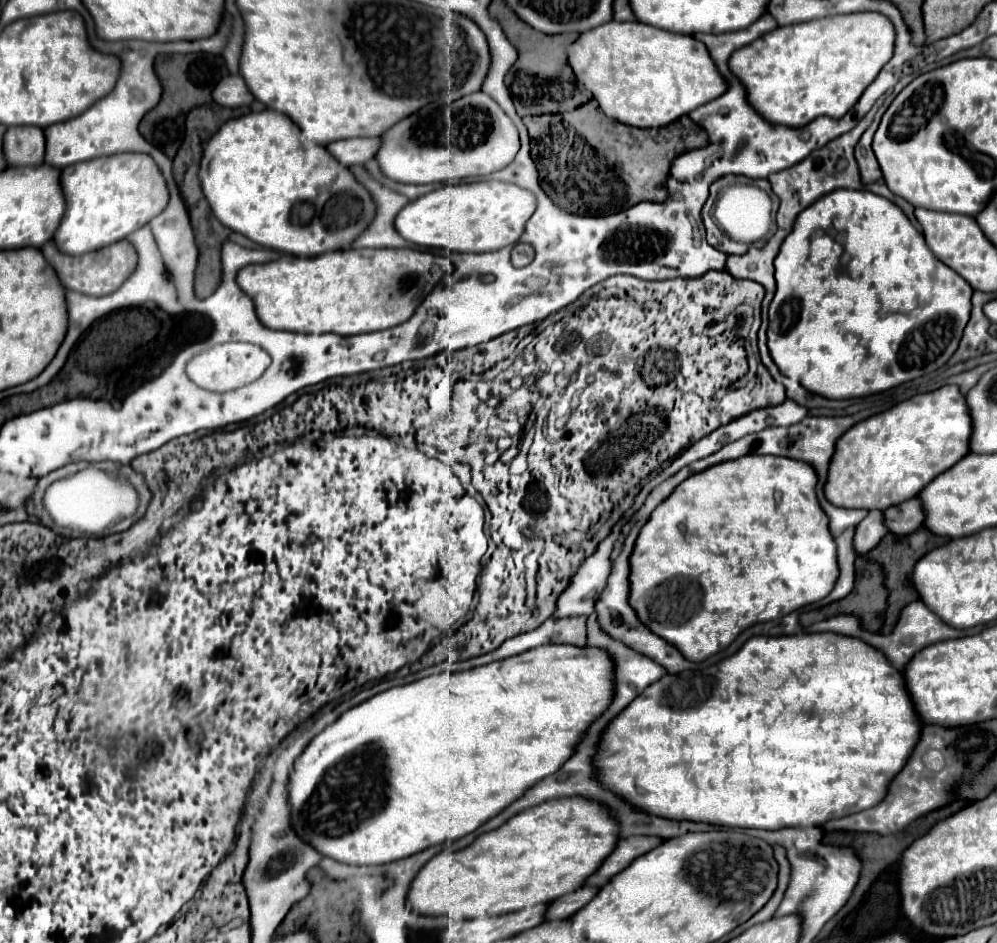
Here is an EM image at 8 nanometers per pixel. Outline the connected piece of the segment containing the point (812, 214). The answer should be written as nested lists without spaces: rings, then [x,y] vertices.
[[[835,189],[829,195],[821,197],[821,201],[815,201],[813,205],[809,205],[809,209],[801,211],[801,217],[797,217],[793,231],[789,233],[789,237],[785,237],[781,251],[775,259],[775,279],[777,279],[777,293],[771,301],[769,329],[767,329],[767,337],[769,337],[767,345],[769,345],[771,357],[785,377],[799,381],[811,393],[823,395],[827,399],[867,397],[867,395],[887,391],[905,381],[917,379],[921,375],[927,375],[939,369],[957,351],[957,345],[963,337],[963,329],[971,313],[971,295],[973,295],[971,285],[961,275],[953,273],[953,269],[945,267],[943,261],[939,261],[933,255],[933,251],[925,243],[923,233],[919,233],[911,225],[911,221],[895,203],[871,191],[849,191],[849,189],[837,191]]]

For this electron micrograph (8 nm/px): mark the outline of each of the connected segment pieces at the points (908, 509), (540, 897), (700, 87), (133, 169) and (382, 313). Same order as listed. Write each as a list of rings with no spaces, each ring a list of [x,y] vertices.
[[[909,499],[901,505],[893,505],[883,511],[885,527],[893,535],[909,535],[917,531],[923,523],[923,509],[919,499]]]
[[[583,797],[545,801],[537,807],[517,813],[499,829],[481,833],[465,849],[459,851],[445,849],[439,855],[435,855],[427,865],[421,867],[421,871],[411,881],[407,893],[409,911],[423,917],[447,915],[455,921],[463,921],[483,915],[493,917],[515,913],[539,903],[551,903],[553,899],[571,893],[573,889],[579,889],[583,885],[585,877],[589,877],[593,869],[597,869],[601,861],[615,849],[617,831],[619,831],[617,821],[609,817],[609,811],[605,807],[597,803],[593,805],[593,801],[587,801]]]
[[[609,21],[597,29],[591,29],[589,33],[581,33],[579,39],[567,47],[567,61],[577,81],[581,81],[581,85],[585,85],[585,89],[593,93],[599,109],[607,117],[631,127],[647,129],[669,125],[681,115],[687,115],[693,109],[709,103],[713,97],[719,97],[727,89],[723,77],[717,73],[717,67],[707,53],[707,47],[701,41],[689,35],[669,33],[637,21]]]
[[[121,153],[111,157],[99,157],[69,165],[61,171],[61,191],[65,197],[65,213],[53,235],[55,247],[65,255],[81,255],[103,249],[105,245],[125,239],[135,229],[147,225],[157,213],[161,213],[169,201],[165,179],[149,155],[143,153]]]
[[[349,249],[329,251],[319,257],[281,257],[263,265],[247,265],[237,273],[237,285],[253,299],[257,319],[269,329],[297,333],[359,335],[405,323],[431,289],[451,273],[449,259],[415,249]]]

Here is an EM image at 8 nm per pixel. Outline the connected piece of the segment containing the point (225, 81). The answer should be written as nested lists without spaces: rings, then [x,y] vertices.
[[[225,75],[211,91],[211,97],[215,103],[223,107],[241,107],[249,105],[253,101],[253,95],[245,87],[243,79],[239,75]]]

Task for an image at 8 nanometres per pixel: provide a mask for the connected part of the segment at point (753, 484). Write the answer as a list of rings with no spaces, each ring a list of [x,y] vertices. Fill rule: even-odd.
[[[745,455],[741,459],[725,461],[725,463],[719,463],[715,467],[709,467],[701,473],[693,473],[691,477],[687,477],[681,485],[677,485],[677,489],[669,495],[669,499],[665,499],[651,513],[649,521],[643,525],[643,529],[635,541],[633,553],[629,557],[629,561],[631,561],[629,605],[635,609],[639,621],[645,623],[651,633],[657,633],[657,637],[661,637],[661,639],[669,641],[673,647],[677,647],[681,651],[681,655],[685,655],[685,659],[705,661],[707,657],[723,651],[743,629],[755,625],[755,623],[761,623],[761,621],[785,617],[803,605],[809,605],[809,603],[815,603],[815,601],[821,601],[823,597],[827,597],[837,581],[839,567],[837,567],[837,557],[835,557],[835,541],[827,527],[827,515],[819,507],[819,501],[815,495],[815,483],[817,483],[817,475],[815,475],[813,467],[809,467],[801,461],[773,457],[773,455]]]

